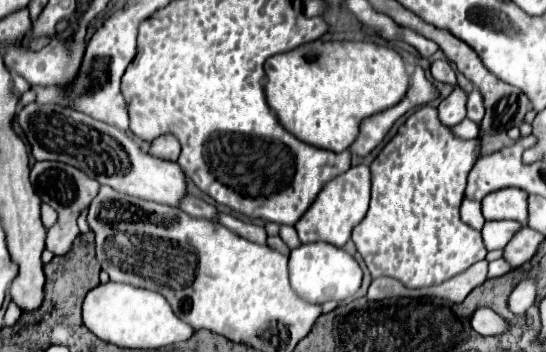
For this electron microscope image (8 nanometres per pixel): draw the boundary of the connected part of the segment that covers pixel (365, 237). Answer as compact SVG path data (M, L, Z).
M422 106L398 128L398 134L386 144L376 156L376 160L370 164L369 208L364 220L354 228L354 244L362 254L372 278L392 276L408 288L422 288L422 286L442 284L444 280L468 270L478 260L486 258L482 234L478 230L468 228L460 220L460 202L464 200L466 178L478 156L480 156L480 142L456 138L438 120L438 112L432 106Z

